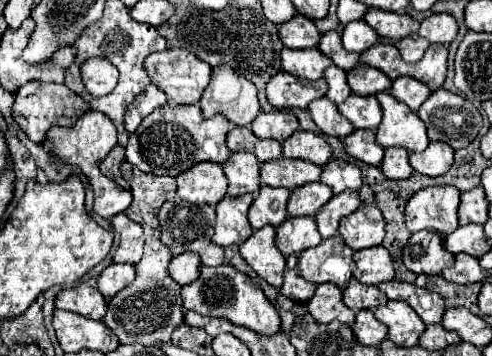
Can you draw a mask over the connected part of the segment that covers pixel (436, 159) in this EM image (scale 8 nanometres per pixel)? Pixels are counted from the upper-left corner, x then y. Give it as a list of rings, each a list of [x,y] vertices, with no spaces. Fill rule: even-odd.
[[[429,142],[423,152],[413,152],[409,156],[411,168],[425,176],[441,176],[453,164],[453,148],[445,142]]]

